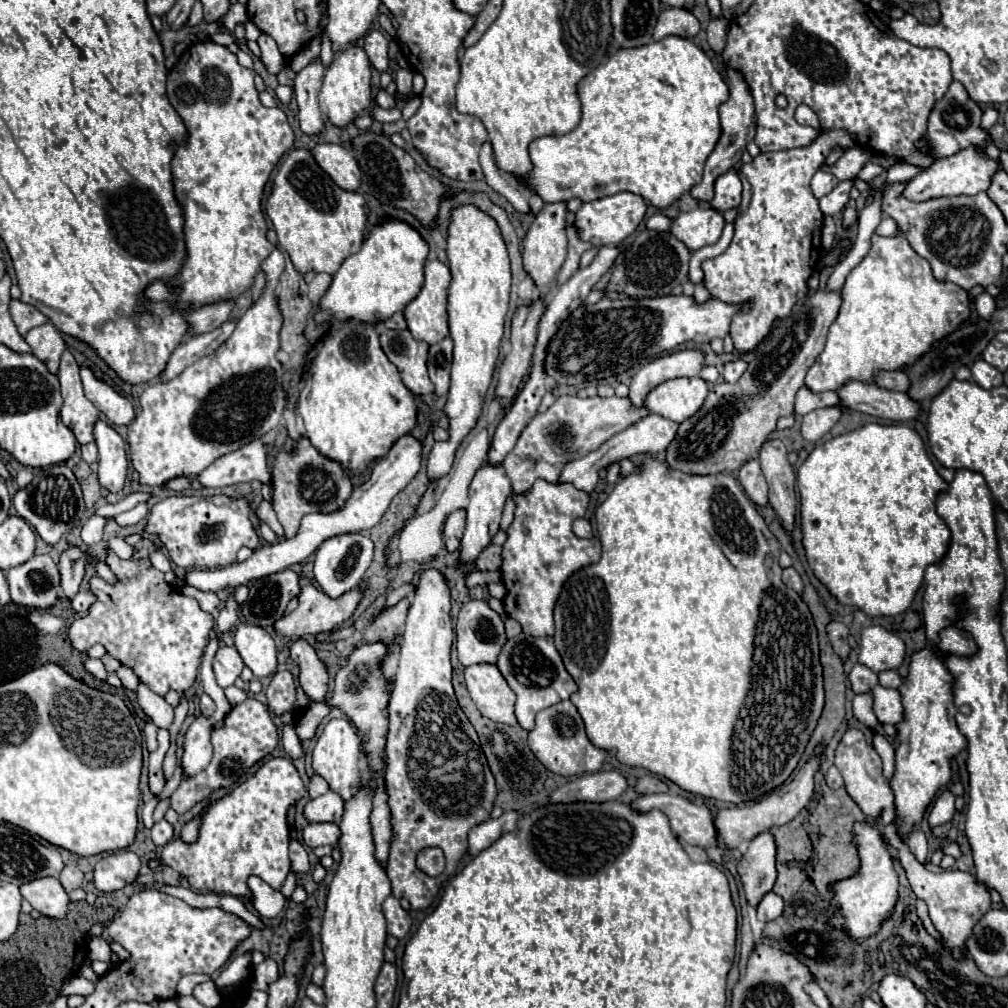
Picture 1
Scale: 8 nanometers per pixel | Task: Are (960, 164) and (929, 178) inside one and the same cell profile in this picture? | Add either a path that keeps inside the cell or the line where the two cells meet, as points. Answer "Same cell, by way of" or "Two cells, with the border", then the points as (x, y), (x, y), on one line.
Same cell, by way of (946, 173)

